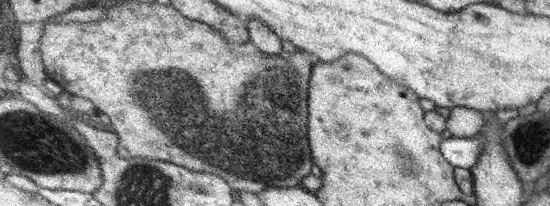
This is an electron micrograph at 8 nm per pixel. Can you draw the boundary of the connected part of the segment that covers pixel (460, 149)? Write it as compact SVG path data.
M451 137L441 142L441 151L452 166L471 170L481 157L484 141L485 139L478 137L470 139Z

